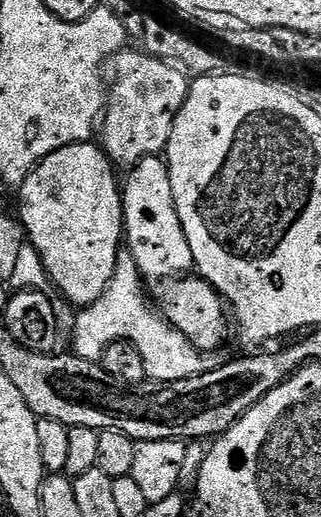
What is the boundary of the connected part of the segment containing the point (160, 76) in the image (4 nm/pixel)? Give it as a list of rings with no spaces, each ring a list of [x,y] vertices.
[[[124,48],[110,59],[111,86],[105,90],[105,109],[97,142],[116,167],[130,168],[141,160],[162,155],[173,124],[187,99],[189,78],[180,67],[149,56],[142,49]]]

